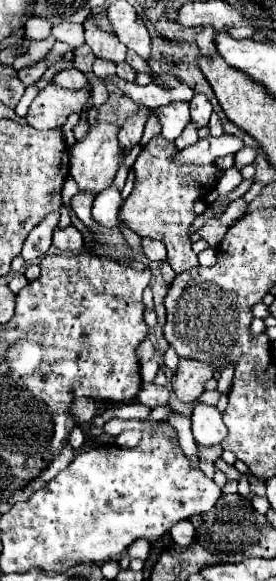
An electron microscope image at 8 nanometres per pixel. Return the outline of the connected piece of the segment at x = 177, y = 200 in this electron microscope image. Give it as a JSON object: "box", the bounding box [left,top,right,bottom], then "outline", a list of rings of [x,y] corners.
{"box":[119,135,221,273],"outline":[[[163,135],[153,137],[149,145],[143,147],[133,165],[135,187],[119,211],[119,221],[127,223],[141,237],[163,241],[167,247],[167,263],[173,267],[175,273],[181,273],[199,265],[189,239],[189,229],[195,219],[193,203],[215,189],[221,175],[221,167],[215,163],[179,165],[175,161],[177,151],[179,149],[175,147],[175,143],[167,141]]]}

